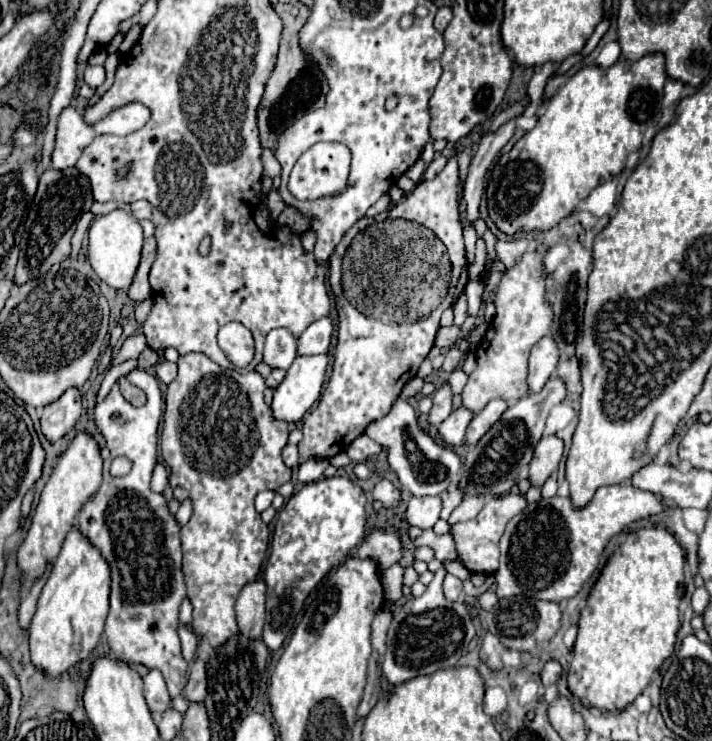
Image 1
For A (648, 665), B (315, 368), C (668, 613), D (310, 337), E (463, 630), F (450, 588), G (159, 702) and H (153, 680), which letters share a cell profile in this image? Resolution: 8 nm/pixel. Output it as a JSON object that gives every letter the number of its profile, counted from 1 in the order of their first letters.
{"A":1,"B":2,"C":1,"D":3,"E":4,"F":5,"G":6,"H":6}

